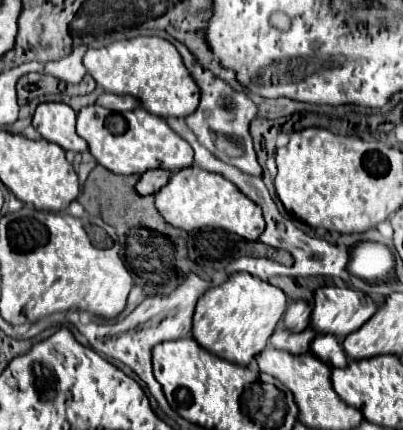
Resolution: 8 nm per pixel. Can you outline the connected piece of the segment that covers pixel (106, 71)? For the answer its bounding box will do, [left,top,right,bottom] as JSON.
[84,36,200,118]

